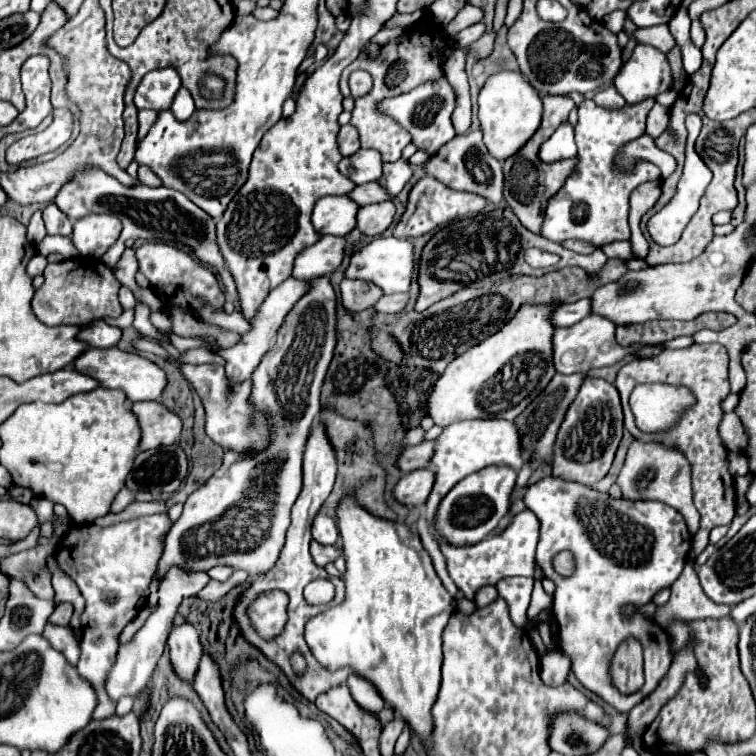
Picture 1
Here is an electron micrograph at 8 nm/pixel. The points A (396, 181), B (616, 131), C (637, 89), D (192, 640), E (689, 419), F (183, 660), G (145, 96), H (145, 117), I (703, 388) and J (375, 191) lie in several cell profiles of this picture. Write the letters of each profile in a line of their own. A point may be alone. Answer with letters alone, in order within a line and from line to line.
A
B
C
D F
E I
G
H
J

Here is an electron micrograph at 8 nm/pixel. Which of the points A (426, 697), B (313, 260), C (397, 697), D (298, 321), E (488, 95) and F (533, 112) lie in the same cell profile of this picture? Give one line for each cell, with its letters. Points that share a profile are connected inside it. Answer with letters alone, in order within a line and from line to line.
A C
B
D
E F

